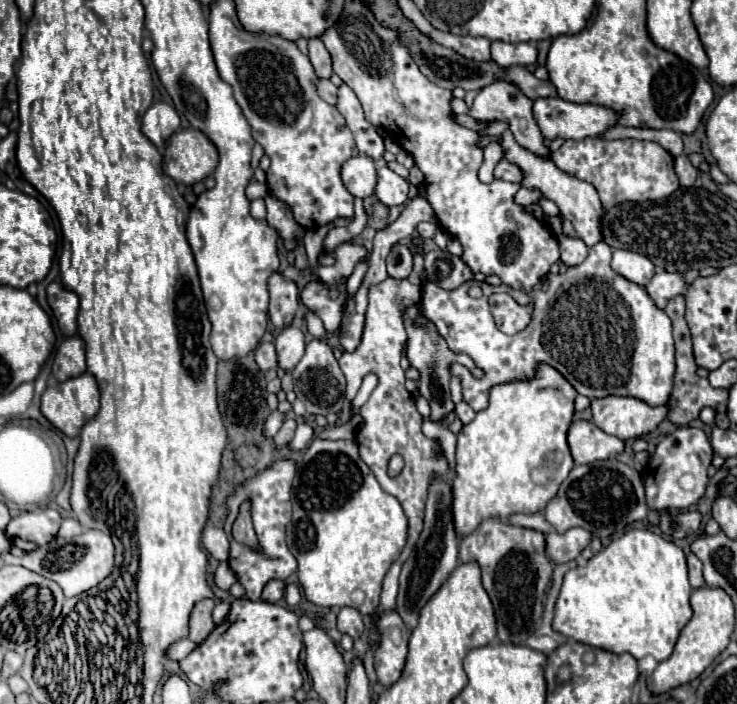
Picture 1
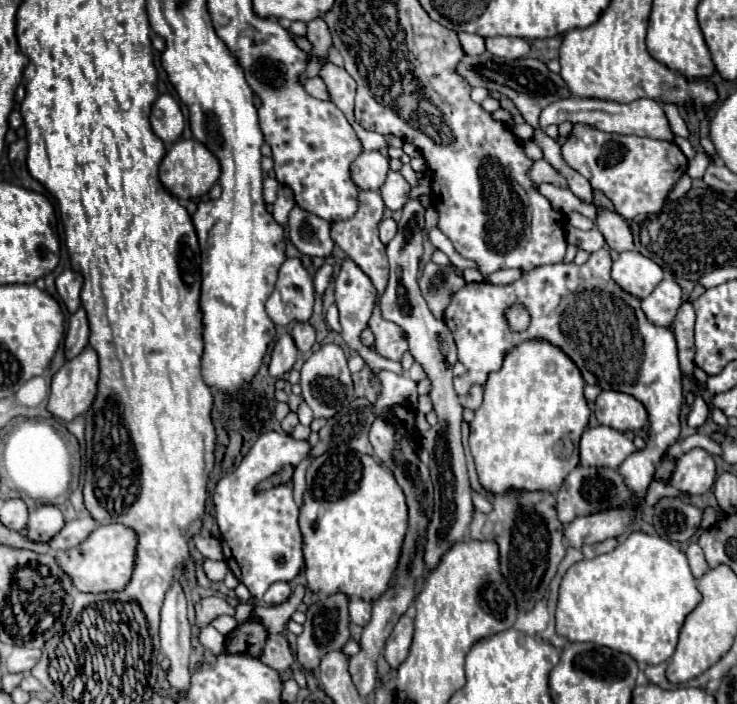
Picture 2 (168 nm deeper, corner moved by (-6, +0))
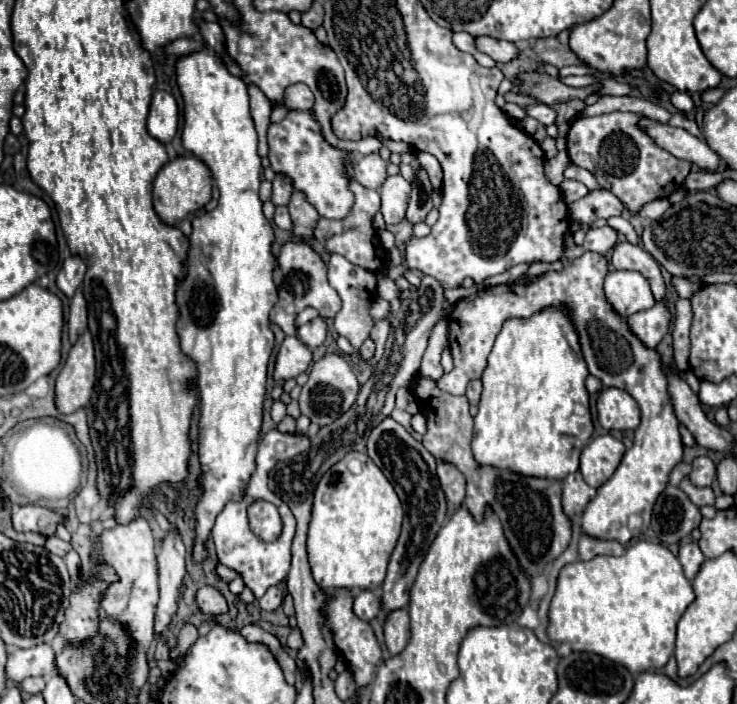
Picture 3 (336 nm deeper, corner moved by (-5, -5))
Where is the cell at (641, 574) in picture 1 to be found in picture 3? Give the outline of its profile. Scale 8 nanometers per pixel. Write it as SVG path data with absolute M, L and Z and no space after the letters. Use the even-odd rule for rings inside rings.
M637 541L633 545L629 545L625 549L625 553L621 557L611 557L611 555L599 555L591 561L577 561L577 563L569 563L561 569L559 573L559 579L557 579L557 589L555 589L555 595L553 595L553 601L551 601L551 607L549 607L549 629L547 629L547 635L551 641L557 641L557 643L569 643L573 651L589 651L589 653L599 653L601 657L607 657L623 667L627 667L631 673L643 673L643 671L655 671L655 669L661 669L667 665L669 657L673 655L675 651L675 627L677 627L677 621L681 619L681 615L685 613L685 609L695 601L695 593L693 593L693 587L691 587L691 581L683 575L683 567L679 563L679 559L661 543L651 543L651 541Z

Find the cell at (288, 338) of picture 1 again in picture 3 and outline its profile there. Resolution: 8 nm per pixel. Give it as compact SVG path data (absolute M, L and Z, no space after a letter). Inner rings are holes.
M317 317L317 319L301 325L301 327L297 329L297 335L299 335L299 339L301 339L309 349L315 349L315 347L323 345L325 335L327 335L325 319L323 319L323 317Z

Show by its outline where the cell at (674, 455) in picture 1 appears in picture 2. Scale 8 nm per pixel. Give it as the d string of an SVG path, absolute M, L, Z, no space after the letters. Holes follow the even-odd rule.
M694 448L682 458L678 458L678 466L670 478L670 484L678 490L688 492L690 496L696 496L712 488L714 476L716 476L716 464L712 468L710 452L702 448Z

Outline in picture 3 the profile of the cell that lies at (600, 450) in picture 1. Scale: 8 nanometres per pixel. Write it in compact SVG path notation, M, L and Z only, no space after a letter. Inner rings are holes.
M613 435L593 437L581 451L581 473L589 485L603 485L619 467L625 455L625 445Z

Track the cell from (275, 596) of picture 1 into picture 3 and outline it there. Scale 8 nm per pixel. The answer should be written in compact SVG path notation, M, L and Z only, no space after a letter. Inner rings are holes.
M269 587L267 593L259 599L259 605L263 611L275 611L277 607L281 607L285 597L285 591L281 587Z

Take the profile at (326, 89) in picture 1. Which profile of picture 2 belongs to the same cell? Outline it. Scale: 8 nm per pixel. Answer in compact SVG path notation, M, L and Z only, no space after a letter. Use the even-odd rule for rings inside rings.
M316 76L316 78L310 78L304 82L304 90L312 96L312 98L318 98L318 100L328 100L328 92L326 92L326 86L324 82Z

